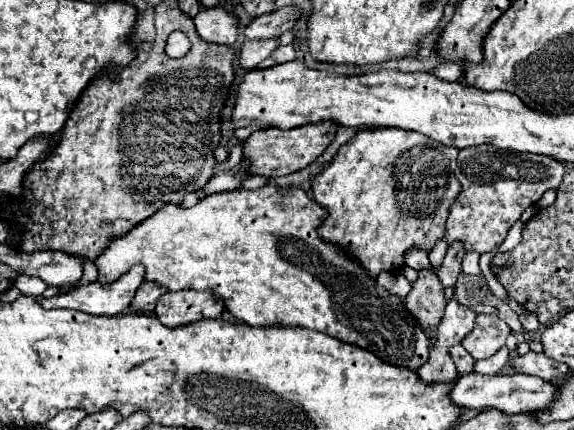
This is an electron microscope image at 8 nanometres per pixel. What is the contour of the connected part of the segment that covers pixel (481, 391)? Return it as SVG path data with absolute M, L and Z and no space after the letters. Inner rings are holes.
M470 372L470 374L462 374L456 384L450 390L450 400L452 404L456 404L458 408L470 408L470 410L500 410L504 414L522 414L522 412L536 412L546 408L548 404L552 404L550 394L554 394L556 386L544 380L538 380L536 376L522 376L522 374L478 374L478 372Z

